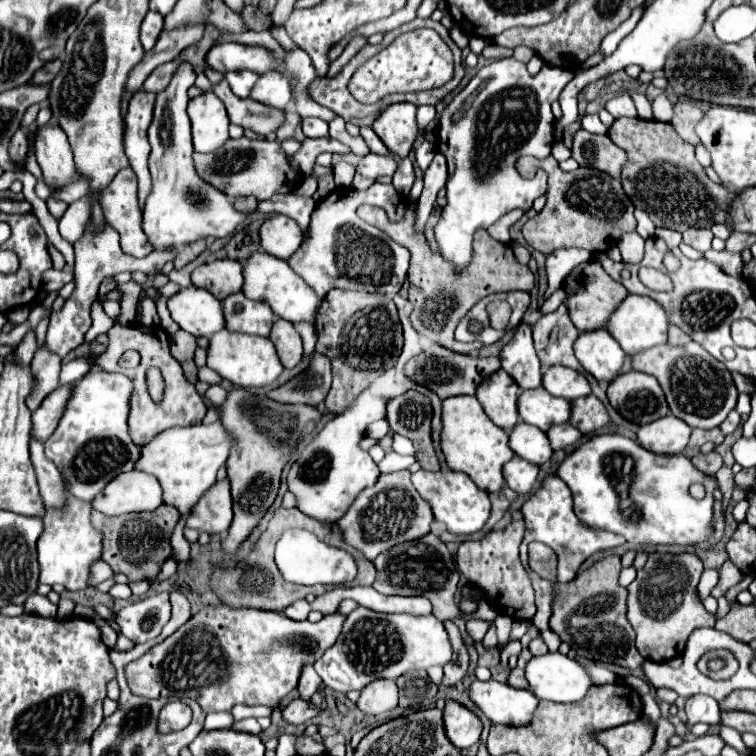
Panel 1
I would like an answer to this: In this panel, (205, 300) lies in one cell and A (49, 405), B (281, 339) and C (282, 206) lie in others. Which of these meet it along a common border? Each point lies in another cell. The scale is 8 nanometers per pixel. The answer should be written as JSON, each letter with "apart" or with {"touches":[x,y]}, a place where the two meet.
{"A":"apart","B":"apart","C":"apart"}

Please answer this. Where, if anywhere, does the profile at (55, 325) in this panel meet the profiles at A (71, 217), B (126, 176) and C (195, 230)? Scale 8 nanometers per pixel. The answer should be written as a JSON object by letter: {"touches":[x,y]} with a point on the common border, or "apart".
{"A":{"touches":[83,233]},"B":{"touches":[121,246]},"C":{"touches":[166,248]}}

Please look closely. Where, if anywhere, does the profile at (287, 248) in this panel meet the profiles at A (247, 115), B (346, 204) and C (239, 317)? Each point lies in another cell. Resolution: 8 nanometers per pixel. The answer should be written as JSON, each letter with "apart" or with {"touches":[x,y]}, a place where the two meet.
{"A":"apart","B":{"touches":[299,246]},"C":"apart"}

